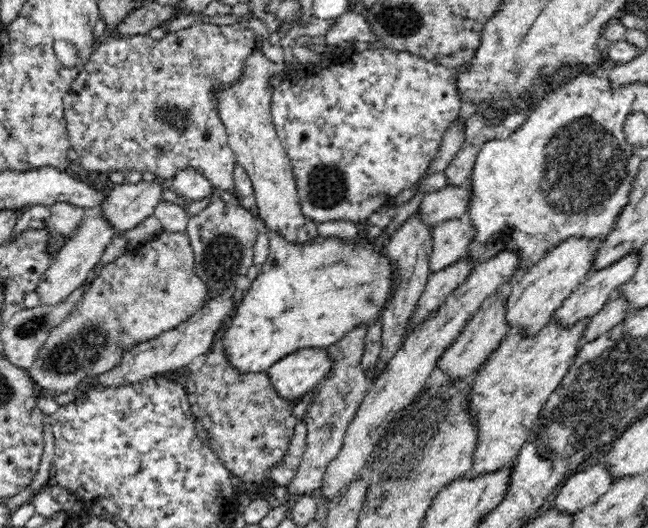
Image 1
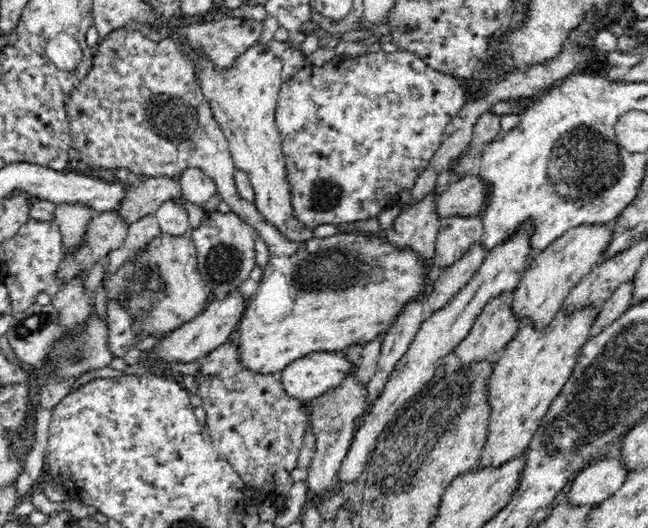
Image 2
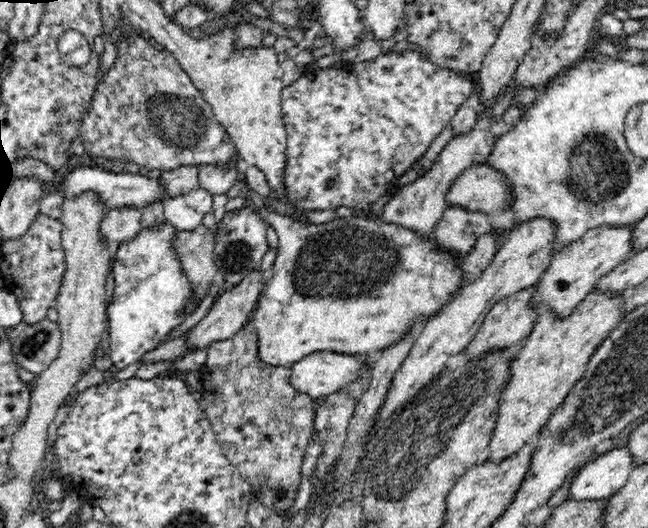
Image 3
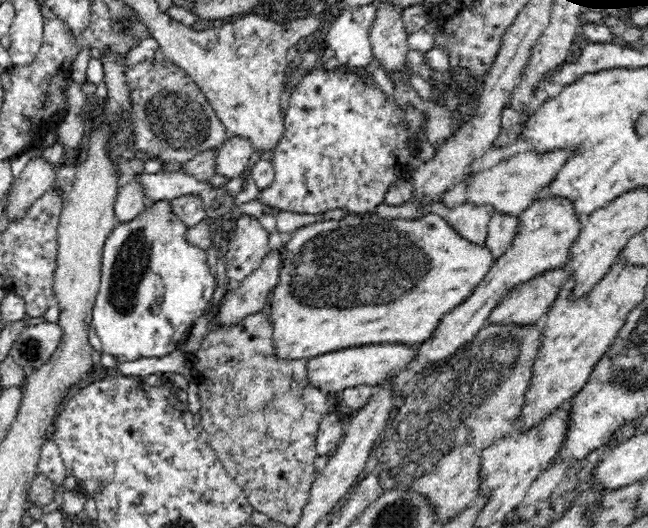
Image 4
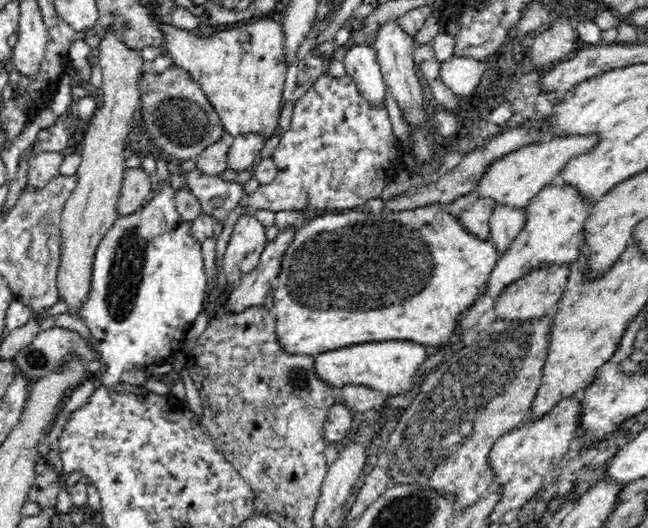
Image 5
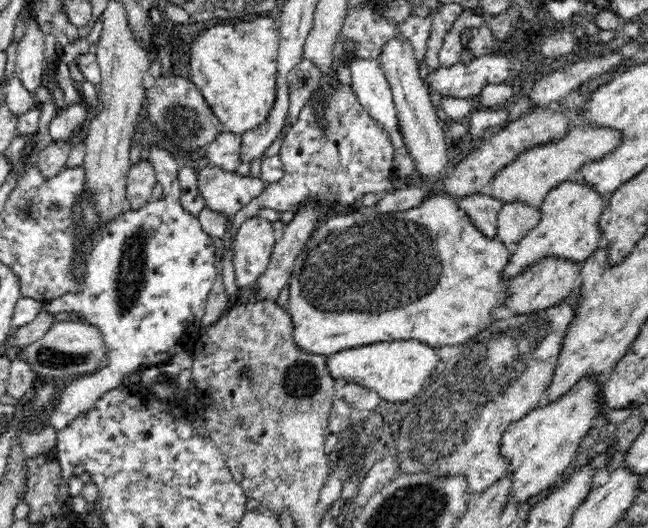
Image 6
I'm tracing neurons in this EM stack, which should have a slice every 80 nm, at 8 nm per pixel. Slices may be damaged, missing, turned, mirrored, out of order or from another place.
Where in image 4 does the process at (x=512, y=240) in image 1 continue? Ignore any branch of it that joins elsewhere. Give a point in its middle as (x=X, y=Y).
(x=599, y=116)

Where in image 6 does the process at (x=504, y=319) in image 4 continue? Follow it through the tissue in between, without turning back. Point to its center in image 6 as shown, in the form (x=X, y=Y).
(x=549, y=281)

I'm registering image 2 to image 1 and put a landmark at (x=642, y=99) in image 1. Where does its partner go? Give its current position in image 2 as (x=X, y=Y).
(x=636, y=105)

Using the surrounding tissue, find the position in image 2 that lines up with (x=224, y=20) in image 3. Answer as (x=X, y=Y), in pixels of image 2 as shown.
(x=226, y=11)

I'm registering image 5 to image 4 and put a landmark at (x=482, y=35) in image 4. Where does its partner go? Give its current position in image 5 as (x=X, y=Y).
(x=479, y=32)

